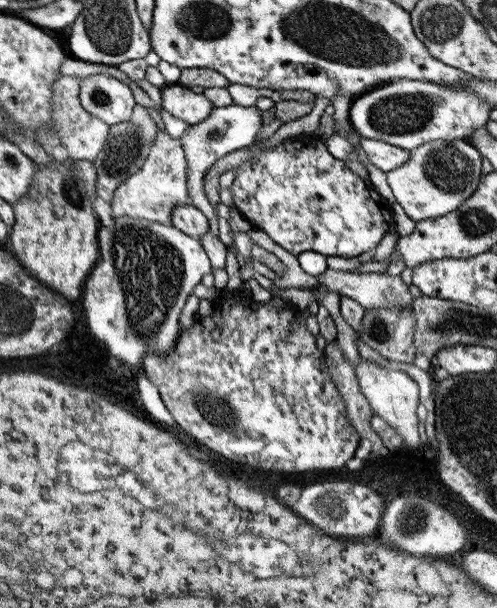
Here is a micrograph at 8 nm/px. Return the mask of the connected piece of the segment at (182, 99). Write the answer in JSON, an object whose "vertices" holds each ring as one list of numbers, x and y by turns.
{"vertices":[[172,84,161,89,161,108,188,124,198,124,216,108,203,93,194,93,188,87]]}

